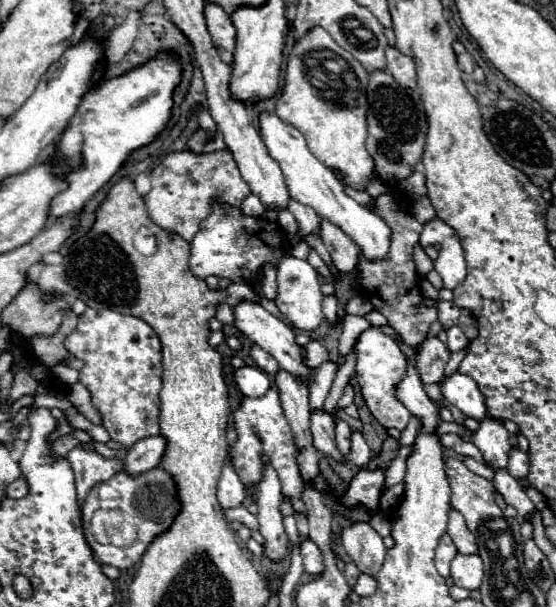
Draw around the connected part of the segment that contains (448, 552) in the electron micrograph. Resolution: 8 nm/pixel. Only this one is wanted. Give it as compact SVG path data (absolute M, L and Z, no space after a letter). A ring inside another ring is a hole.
M445 533L437 545L437 551L435 551L435 567L437 567L439 575L449 577L449 563L455 557L455 553L457 553L457 547L453 545L451 537Z

